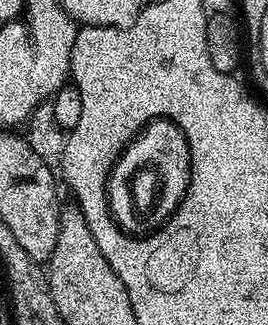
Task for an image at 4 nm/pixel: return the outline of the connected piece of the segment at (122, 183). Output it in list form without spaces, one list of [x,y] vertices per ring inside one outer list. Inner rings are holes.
[[[169,115],[141,121],[141,124],[128,135],[128,141],[125,141],[125,145],[121,145],[113,157],[113,164],[105,172],[103,193],[108,203],[111,221],[114,222],[114,226],[118,226],[118,230],[122,231],[124,236],[134,238],[142,245],[144,241],[160,235],[161,222],[170,212],[170,202],[166,200],[166,188],[169,187],[166,184],[170,184],[170,178],[166,176],[166,160],[140,160],[142,154],[148,156],[146,146],[150,146],[152,142],[158,144],[158,138],[168,136],[166,134],[168,122],[170,122]],[[130,166],[136,166],[134,172]]]

